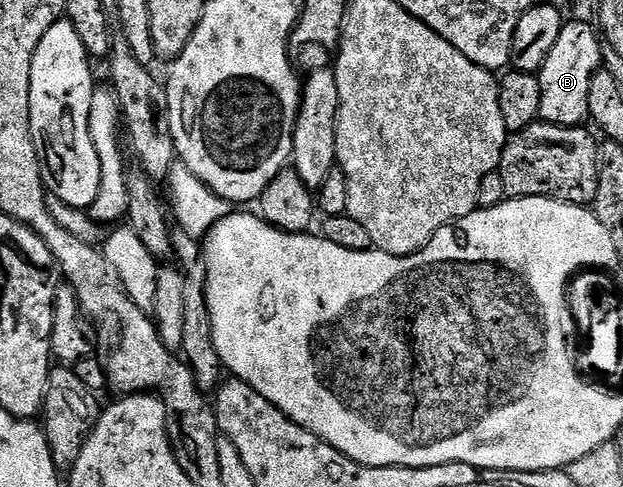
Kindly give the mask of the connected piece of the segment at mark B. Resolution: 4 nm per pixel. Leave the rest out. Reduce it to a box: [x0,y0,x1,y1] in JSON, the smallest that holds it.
[538,20,605,128]

